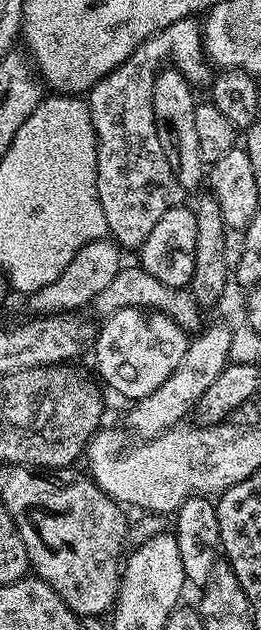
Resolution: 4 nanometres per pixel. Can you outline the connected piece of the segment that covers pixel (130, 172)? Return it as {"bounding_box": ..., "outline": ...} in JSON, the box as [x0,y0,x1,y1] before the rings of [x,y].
{"bounding_box":[87,16,211,250],"outline":[[[192,16],[179,22],[171,22],[162,32],[147,38],[111,74],[107,74],[87,93],[87,103],[93,129],[97,135],[97,193],[99,206],[103,206],[103,218],[107,218],[108,235],[122,249],[140,250],[143,242],[147,242],[147,234],[155,227],[155,222],[167,214],[167,210],[182,207],[186,203],[187,193],[179,186],[179,178],[175,178],[171,165],[167,163],[167,154],[163,154],[163,146],[159,146],[159,134],[155,130],[155,114],[151,106],[151,94],[155,86],[158,72],[166,66],[177,68],[194,86],[208,85],[211,80],[211,65],[205,54],[205,42],[198,21]]]}

